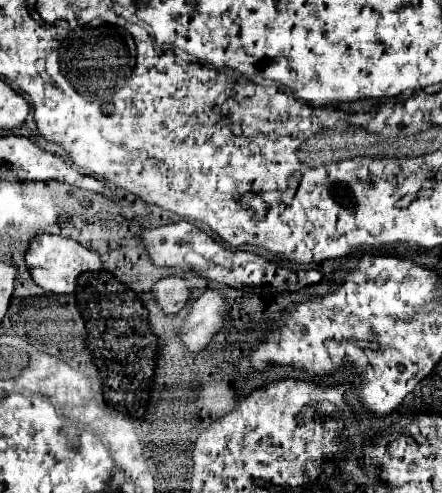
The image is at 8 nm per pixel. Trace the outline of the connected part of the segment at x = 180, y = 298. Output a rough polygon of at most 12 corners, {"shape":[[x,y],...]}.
{"shape":[[161,278],[153,284],[159,308],[177,314],[191,296],[185,280]]}

